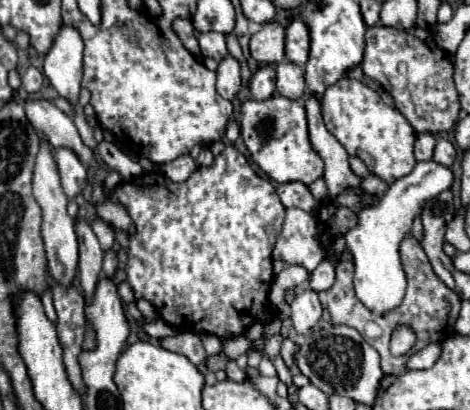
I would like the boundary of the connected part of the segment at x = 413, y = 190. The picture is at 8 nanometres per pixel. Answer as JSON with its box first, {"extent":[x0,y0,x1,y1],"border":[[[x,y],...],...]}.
{"extent":[346,162,454,314],"border":[[[418,162],[408,176],[402,176],[400,180],[390,184],[376,206],[362,210],[358,214],[358,226],[346,232],[346,250],[352,254],[354,260],[356,296],[374,314],[386,314],[402,302],[406,276],[400,264],[400,242],[410,232],[412,220],[420,214],[424,202],[448,190],[452,186],[452,180],[454,176],[450,168],[436,162]]]}

